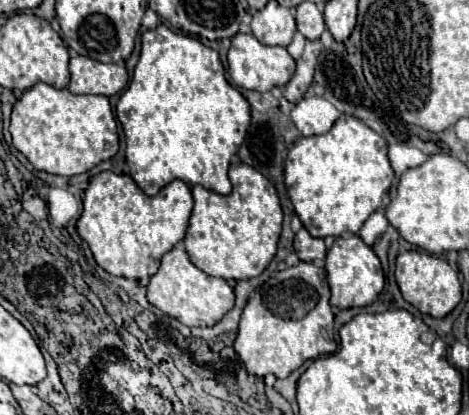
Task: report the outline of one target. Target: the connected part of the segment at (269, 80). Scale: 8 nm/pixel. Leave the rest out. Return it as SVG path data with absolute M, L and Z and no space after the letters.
M237 32L231 38L231 48L229 48L229 76L231 82L237 88L245 90L257 90L257 92L267 92L275 86L283 86L291 80L295 72L295 60L289 56L289 52L281 46L265 46L261 44L253 34L241 34Z

